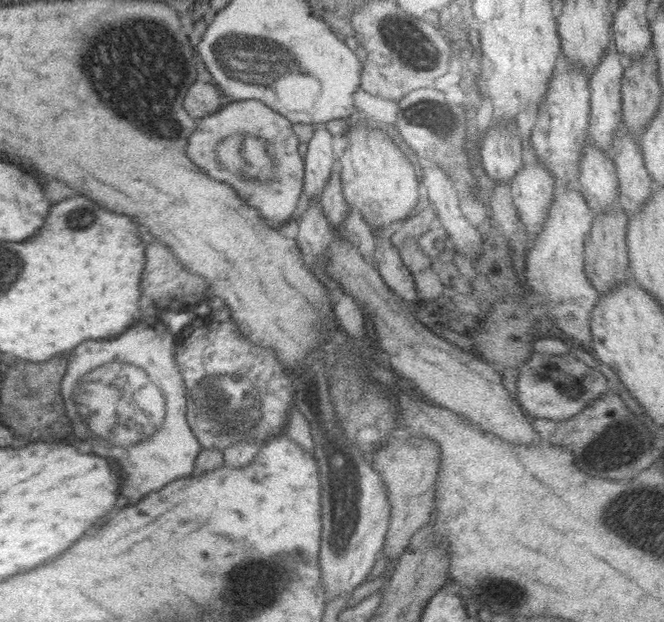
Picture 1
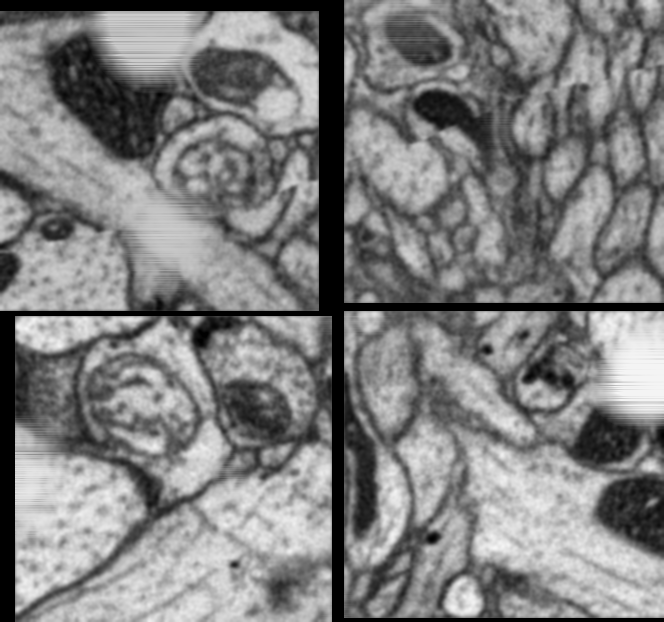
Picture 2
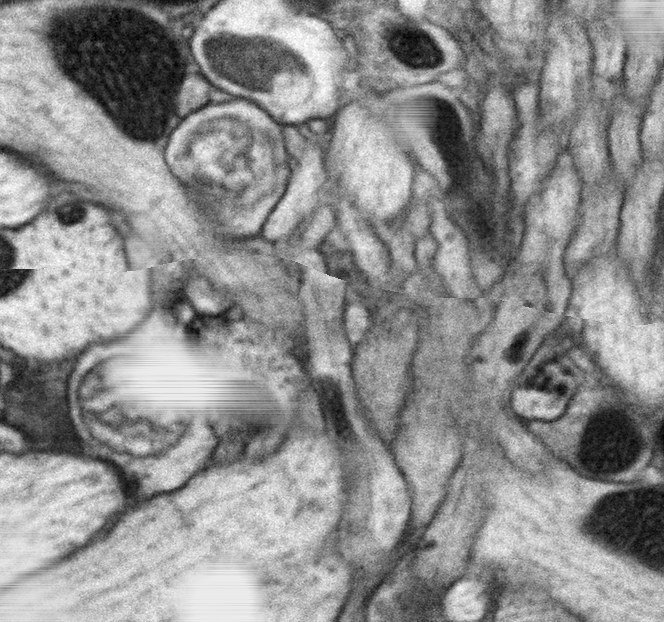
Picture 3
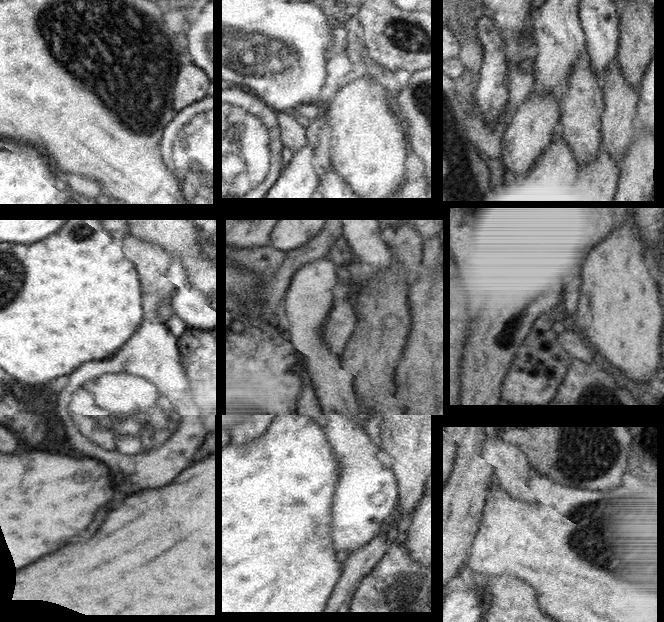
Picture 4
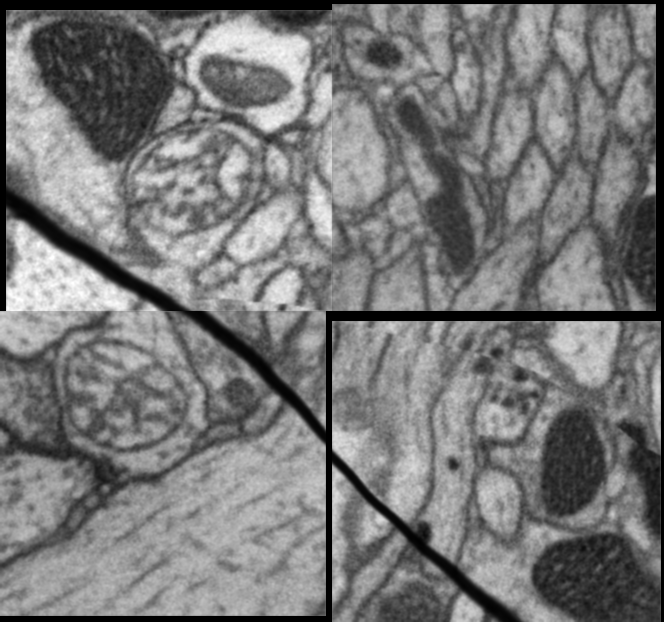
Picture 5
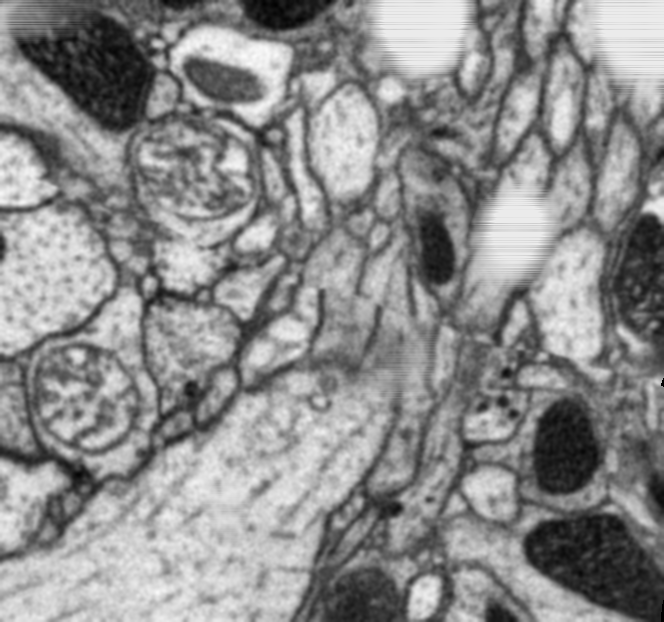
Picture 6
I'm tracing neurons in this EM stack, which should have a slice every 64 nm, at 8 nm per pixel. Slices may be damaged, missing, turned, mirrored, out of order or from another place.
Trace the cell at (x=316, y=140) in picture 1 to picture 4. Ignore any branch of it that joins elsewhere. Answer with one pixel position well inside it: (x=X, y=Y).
(x=296, y=188)

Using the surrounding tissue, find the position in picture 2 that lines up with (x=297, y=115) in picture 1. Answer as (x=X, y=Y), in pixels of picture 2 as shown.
(x=270, y=128)

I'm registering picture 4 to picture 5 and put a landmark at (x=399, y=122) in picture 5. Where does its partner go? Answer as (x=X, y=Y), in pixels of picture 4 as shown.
(x=421, y=105)

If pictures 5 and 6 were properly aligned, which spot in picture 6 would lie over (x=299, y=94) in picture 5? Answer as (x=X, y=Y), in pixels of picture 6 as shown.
(x=282, y=94)

